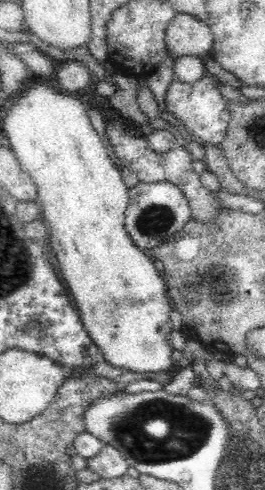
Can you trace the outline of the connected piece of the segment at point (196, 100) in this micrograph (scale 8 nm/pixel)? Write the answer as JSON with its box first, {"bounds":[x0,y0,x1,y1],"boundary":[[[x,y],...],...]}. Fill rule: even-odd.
{"bounds":[167,77,231,143],"boundary":[[[203,77],[201,81],[187,85],[187,83],[173,83],[167,91],[167,109],[169,113],[173,113],[177,119],[183,121],[183,125],[187,125],[201,141],[207,143],[219,143],[225,141],[225,131],[231,123],[231,113],[227,111],[227,101],[213,89],[213,77]]]}

